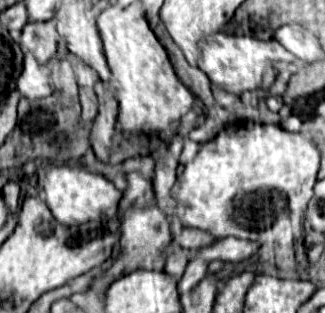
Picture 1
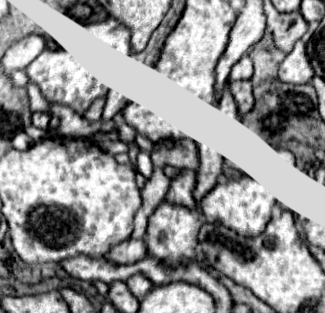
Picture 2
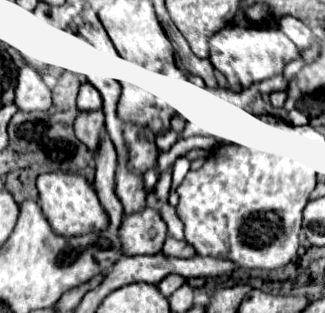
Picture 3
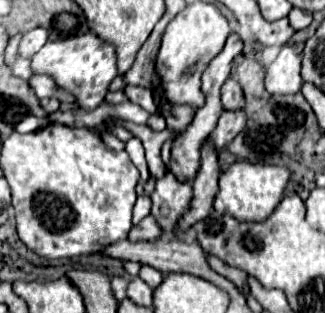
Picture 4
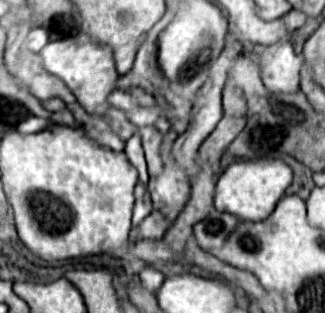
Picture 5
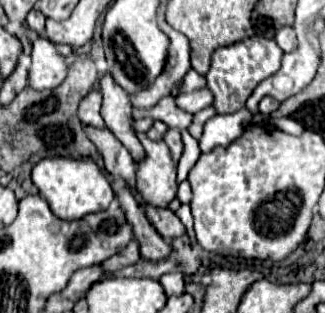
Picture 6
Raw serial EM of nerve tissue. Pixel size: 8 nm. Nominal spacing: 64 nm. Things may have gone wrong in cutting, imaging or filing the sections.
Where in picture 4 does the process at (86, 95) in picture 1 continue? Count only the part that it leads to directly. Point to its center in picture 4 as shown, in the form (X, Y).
(231, 122)

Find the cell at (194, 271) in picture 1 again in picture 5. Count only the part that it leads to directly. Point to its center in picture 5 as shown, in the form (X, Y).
(142, 299)

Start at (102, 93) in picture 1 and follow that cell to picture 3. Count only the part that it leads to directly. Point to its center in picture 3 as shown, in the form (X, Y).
(106, 163)

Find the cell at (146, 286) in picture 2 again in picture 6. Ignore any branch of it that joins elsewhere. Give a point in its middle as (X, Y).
(173, 282)

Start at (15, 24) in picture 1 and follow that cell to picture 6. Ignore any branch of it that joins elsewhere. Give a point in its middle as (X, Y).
(35, 21)

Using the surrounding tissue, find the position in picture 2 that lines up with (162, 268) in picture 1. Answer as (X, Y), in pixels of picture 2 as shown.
(153, 283)

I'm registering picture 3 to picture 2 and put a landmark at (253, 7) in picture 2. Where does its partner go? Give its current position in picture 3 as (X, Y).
(82, 1)

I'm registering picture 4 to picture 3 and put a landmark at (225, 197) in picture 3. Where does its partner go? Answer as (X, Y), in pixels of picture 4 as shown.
(93, 180)

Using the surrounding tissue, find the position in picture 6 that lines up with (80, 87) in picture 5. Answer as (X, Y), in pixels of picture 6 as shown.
(244, 87)

